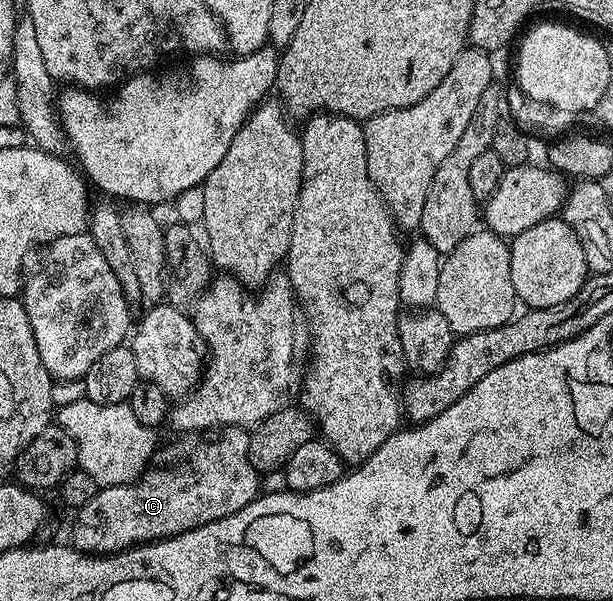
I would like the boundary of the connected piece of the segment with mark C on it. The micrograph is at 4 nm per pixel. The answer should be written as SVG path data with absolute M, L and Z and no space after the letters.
M219 428L215 434L206 434L205 432L194 432L192 434L181 434L173 440L169 445L158 447L155 453L156 466L150 467L142 472L141 479L131 484L110 484L102 487L91 502L87 502L87 506L76 509L77 525L73 528L72 547L77 548L86 554L112 554L115 552L123 552L126 548L135 548L138 544L152 544L155 540L167 540L170 536L178 536L187 530L195 530L199 526L207 526L207 522L215 522L219 518L227 518L231 514L235 514L239 510L243 510L243 506L247 506L252 500L256 500L261 487L261 476L257 468L251 462L249 457L249 437L250 433L243 428Z

